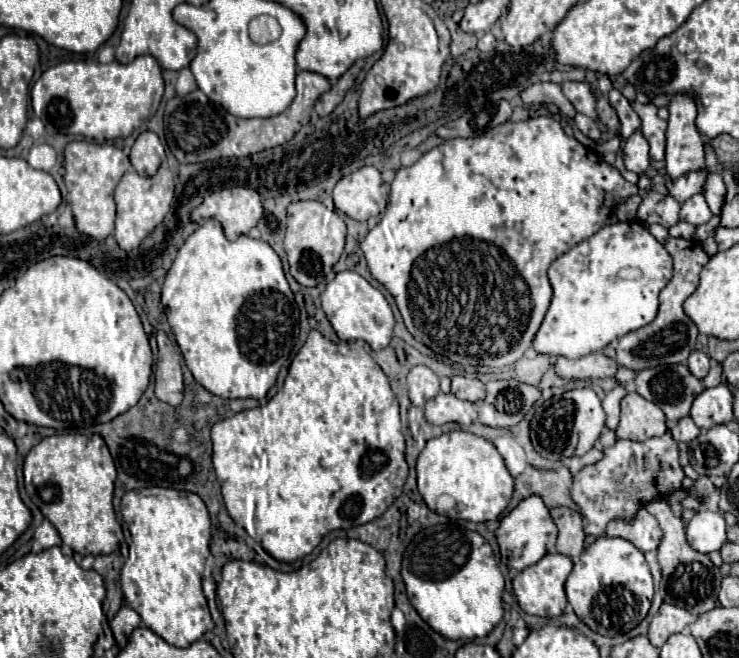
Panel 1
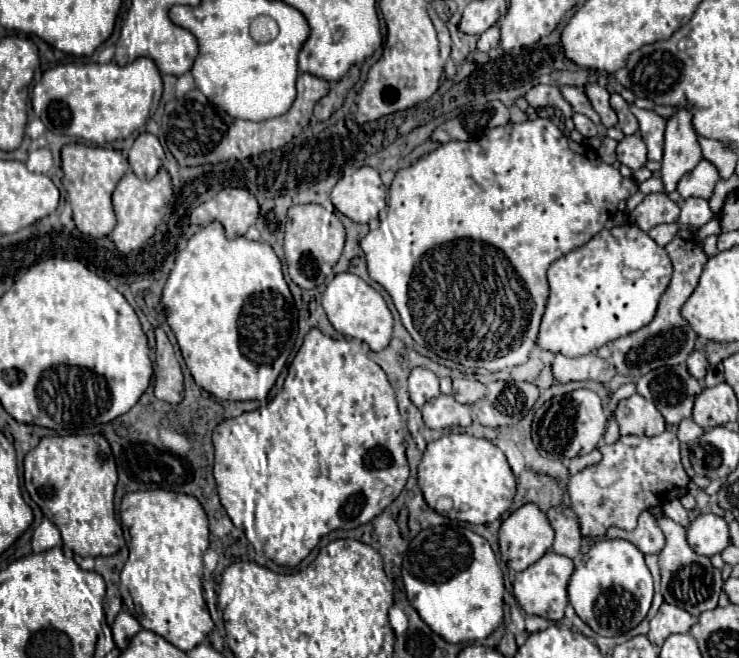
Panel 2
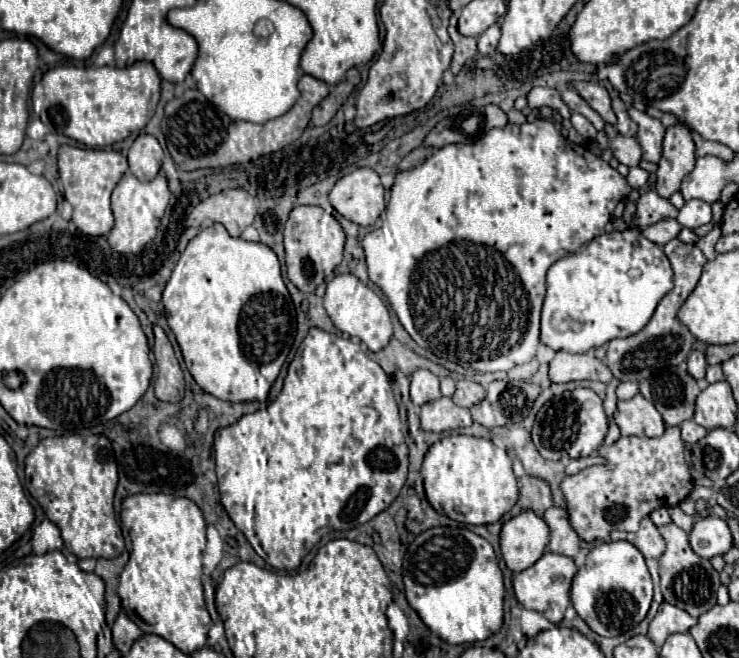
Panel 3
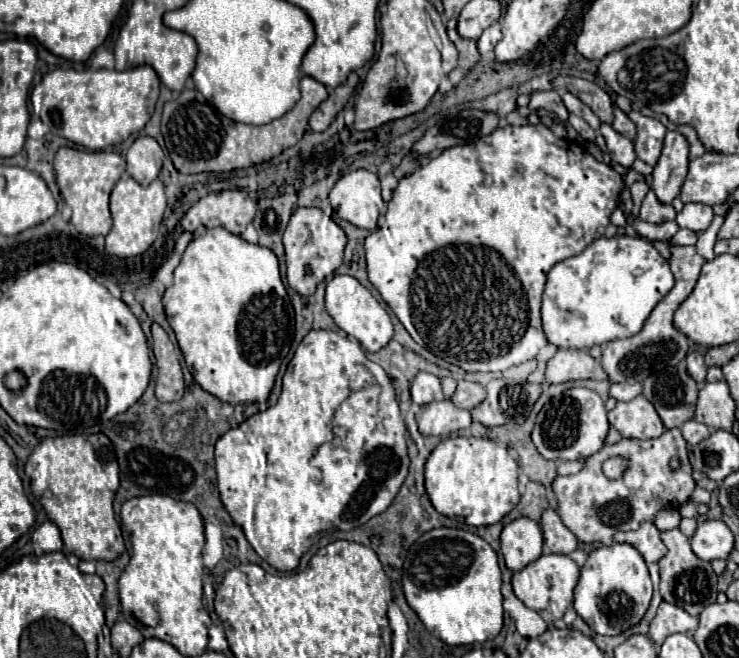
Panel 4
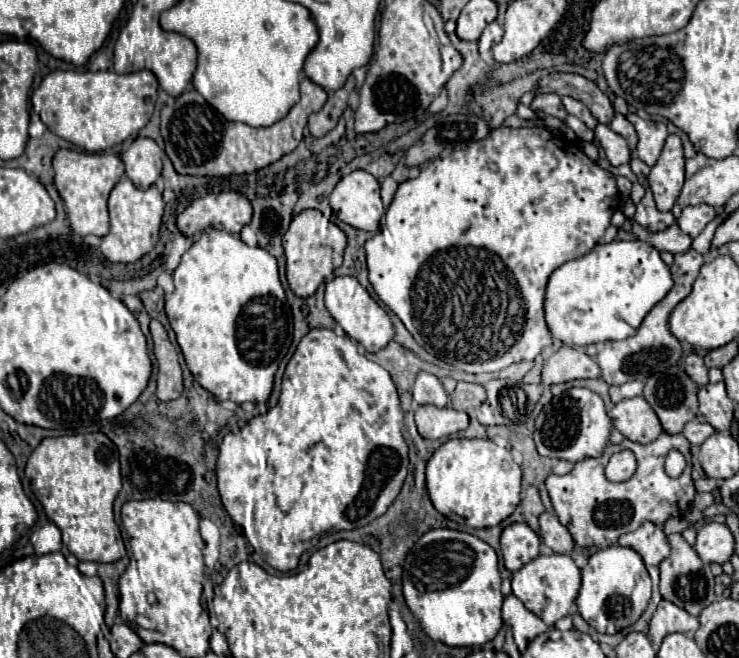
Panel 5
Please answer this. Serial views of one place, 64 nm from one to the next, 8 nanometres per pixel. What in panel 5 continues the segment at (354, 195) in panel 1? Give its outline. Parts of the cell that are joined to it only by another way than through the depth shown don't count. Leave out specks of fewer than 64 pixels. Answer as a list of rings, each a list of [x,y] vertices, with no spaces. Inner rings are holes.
[[[356,170],[352,174],[346,174],[336,188],[330,194],[330,206],[334,210],[334,214],[338,216],[338,220],[360,228],[360,230],[368,230],[368,232],[376,232],[380,226],[380,216],[384,214],[384,206],[380,200],[380,186],[378,180],[366,172],[366,170]]]

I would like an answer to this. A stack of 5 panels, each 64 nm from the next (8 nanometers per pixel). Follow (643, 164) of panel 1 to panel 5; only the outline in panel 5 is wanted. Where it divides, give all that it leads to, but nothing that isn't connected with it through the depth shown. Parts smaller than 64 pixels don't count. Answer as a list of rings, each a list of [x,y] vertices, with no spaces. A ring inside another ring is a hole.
[[[598,124],[594,134],[600,140],[600,144],[602,144],[604,152],[606,152],[606,158],[608,158],[608,162],[612,166],[630,164],[632,152],[630,152],[630,146],[626,144],[626,140],[622,140],[622,136],[612,132],[610,126],[606,126],[606,124]]]

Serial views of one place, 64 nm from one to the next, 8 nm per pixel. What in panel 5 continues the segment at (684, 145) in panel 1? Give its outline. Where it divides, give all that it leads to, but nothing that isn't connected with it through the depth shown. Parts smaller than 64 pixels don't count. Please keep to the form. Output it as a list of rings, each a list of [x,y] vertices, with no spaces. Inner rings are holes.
[[[676,134],[666,138],[664,150],[648,176],[658,210],[672,210],[684,184],[684,148]]]

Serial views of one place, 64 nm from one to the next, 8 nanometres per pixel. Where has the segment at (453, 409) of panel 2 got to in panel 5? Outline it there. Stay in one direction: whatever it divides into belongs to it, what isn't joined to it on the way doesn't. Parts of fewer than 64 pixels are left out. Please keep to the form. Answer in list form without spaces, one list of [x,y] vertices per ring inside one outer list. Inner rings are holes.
[[[434,404],[420,406],[416,410],[416,426],[422,438],[448,438],[464,428],[468,428],[468,414],[452,406],[438,408]]]

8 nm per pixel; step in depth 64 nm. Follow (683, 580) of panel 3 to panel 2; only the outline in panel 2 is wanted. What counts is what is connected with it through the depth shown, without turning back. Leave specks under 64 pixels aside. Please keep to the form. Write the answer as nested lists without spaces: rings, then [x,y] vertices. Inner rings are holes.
[[[658,516],[658,526],[666,536],[666,544],[658,554],[660,574],[662,574],[662,596],[668,604],[684,608],[692,616],[700,616],[706,610],[714,610],[718,606],[718,596],[722,590],[720,570],[712,566],[708,556],[696,554],[686,542],[686,528],[668,516]]]

